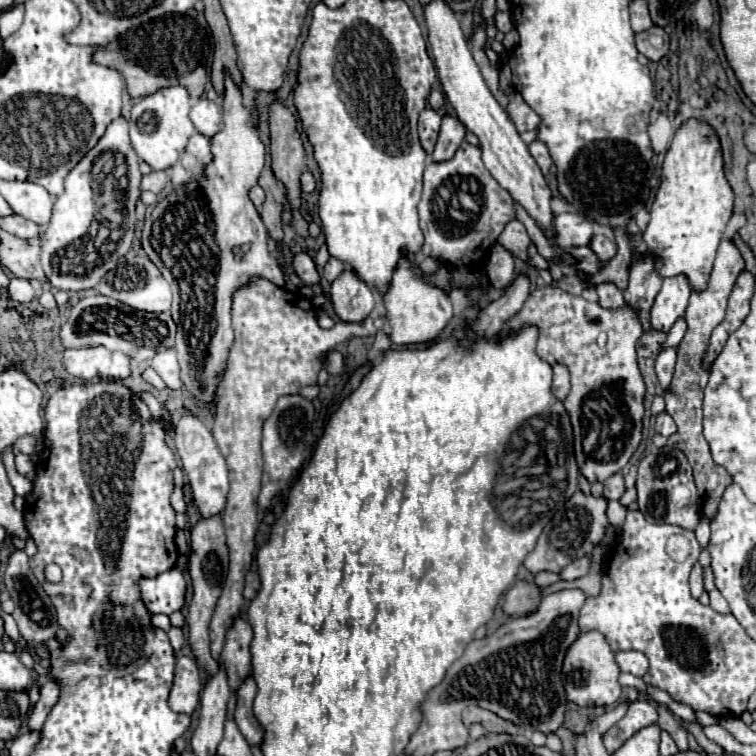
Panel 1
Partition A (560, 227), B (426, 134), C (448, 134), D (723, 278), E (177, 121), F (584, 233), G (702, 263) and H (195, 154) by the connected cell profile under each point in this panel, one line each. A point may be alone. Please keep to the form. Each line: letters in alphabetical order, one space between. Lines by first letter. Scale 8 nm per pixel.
A F
B
C
D
E
G
H

